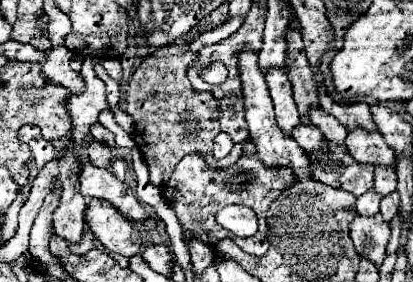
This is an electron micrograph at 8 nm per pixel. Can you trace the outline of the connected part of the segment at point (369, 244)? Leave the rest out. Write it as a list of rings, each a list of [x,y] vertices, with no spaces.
[[[381,214],[365,218],[365,216],[355,216],[351,222],[351,240],[357,248],[357,252],[371,260],[375,266],[381,266],[385,258],[385,248],[389,240],[391,228],[383,222]]]

